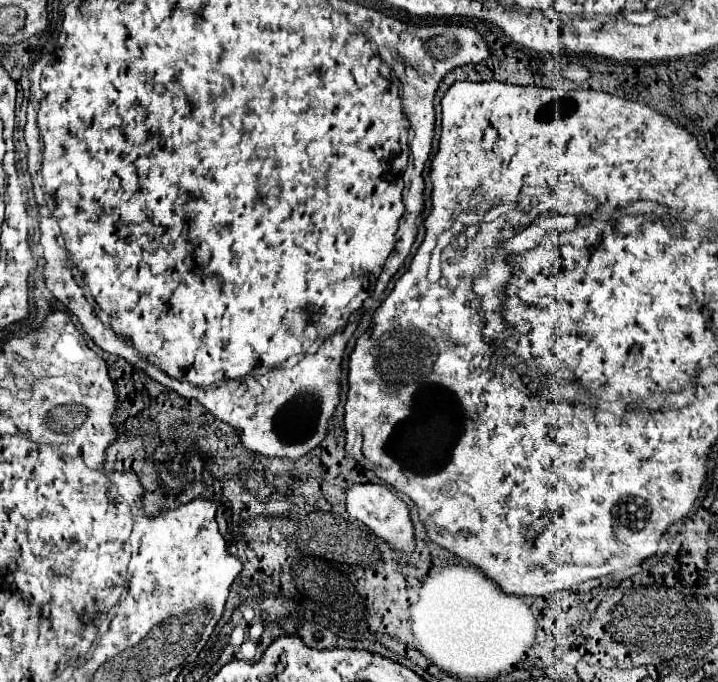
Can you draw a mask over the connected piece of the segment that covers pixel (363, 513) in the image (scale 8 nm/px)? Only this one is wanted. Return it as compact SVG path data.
M355 483L345 489L345 505L351 517L367 525L377 537L381 537L395 551L405 555L411 555L415 551L415 533L413 533L415 529L409 517L409 507L401 497L397 497L387 487L375 483Z

